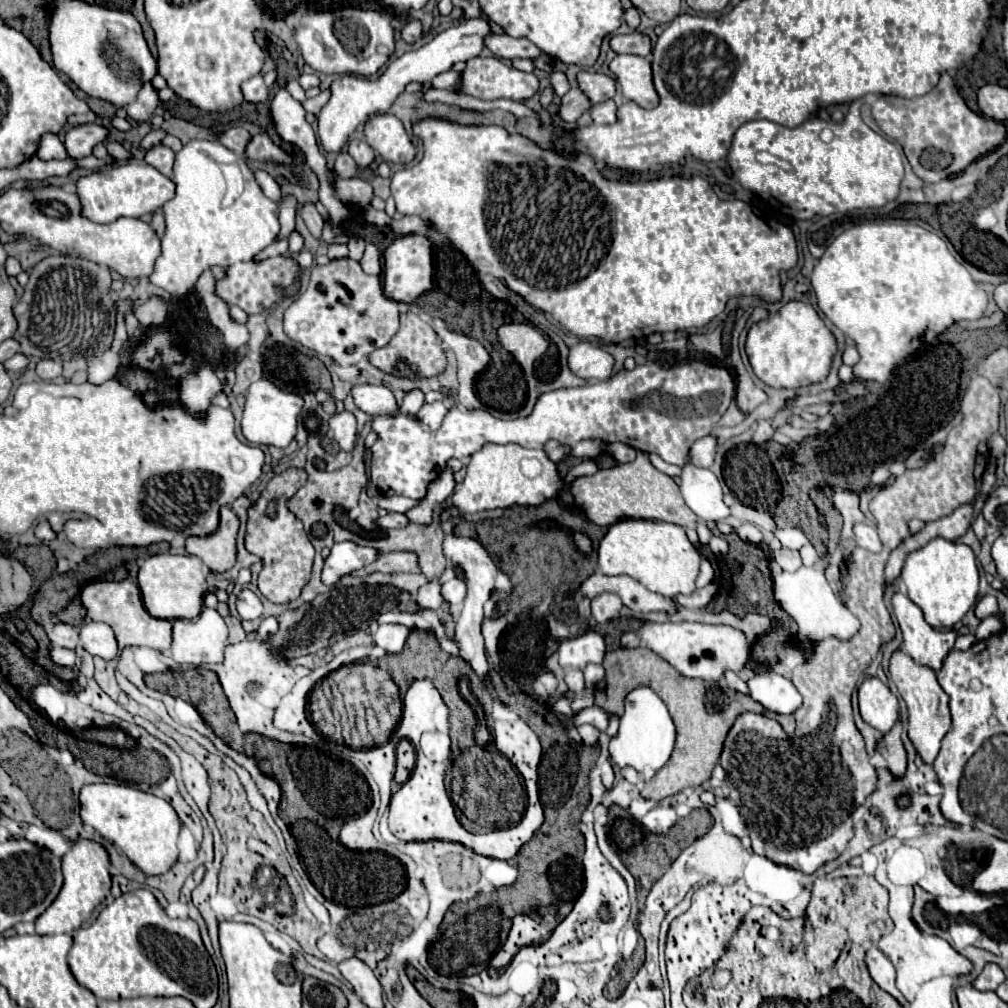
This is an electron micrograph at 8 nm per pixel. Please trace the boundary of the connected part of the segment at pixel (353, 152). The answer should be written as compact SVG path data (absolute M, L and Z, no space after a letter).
M355 137L349 141L347 151L349 151L349 155L357 161L359 167L367 167L367 165L375 159L375 151L373 151L365 141L355 139Z

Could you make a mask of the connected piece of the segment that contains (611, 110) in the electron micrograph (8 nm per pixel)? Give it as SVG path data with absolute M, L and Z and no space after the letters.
M609 99L605 103L599 103L599 105L593 105L591 107L591 117L593 117L593 123L599 123L599 125L607 125L607 123L615 123L617 117L615 117L615 103Z

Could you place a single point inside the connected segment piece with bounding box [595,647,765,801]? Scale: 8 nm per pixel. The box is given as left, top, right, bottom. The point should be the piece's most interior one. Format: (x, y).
(702, 724)

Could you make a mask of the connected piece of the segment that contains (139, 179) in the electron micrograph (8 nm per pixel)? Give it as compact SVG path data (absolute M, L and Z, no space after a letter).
M127 161L125 165L93 171L91 175L81 177L77 181L77 191L85 207L85 217L93 219L95 223L111 223L121 215L141 217L161 209L173 197L175 183L145 161Z

